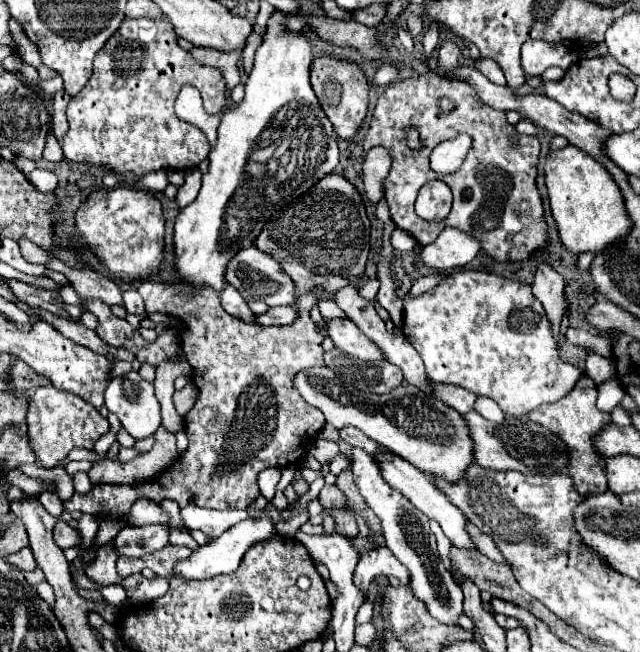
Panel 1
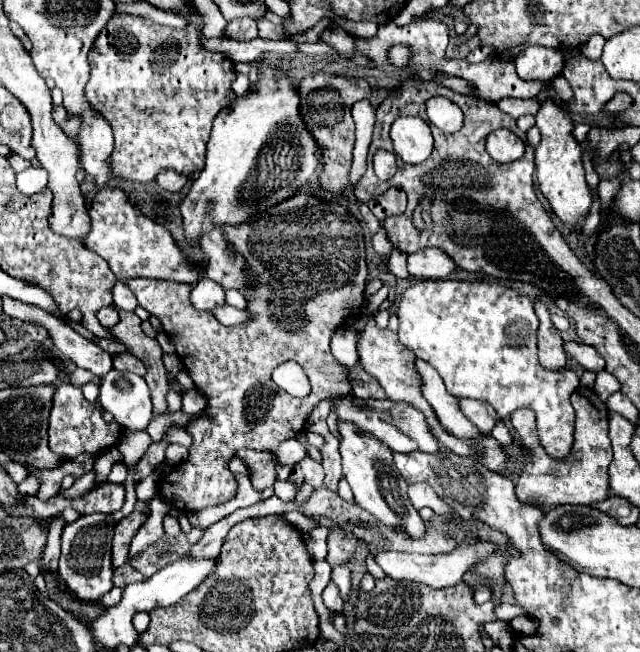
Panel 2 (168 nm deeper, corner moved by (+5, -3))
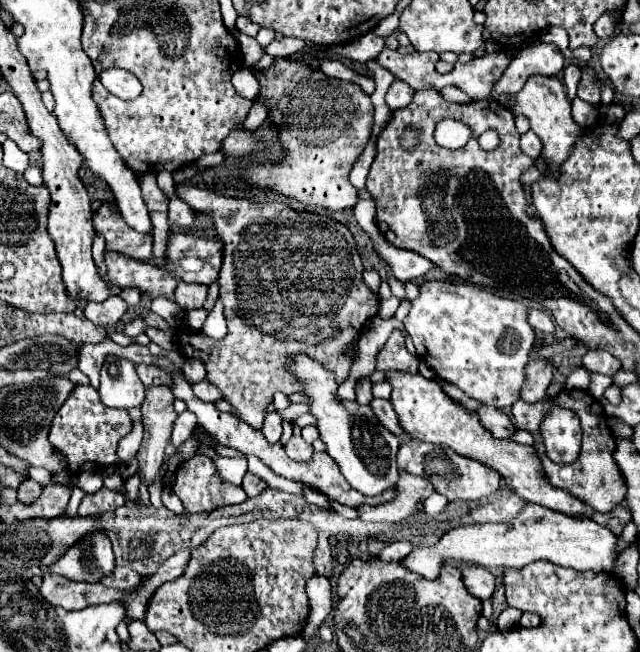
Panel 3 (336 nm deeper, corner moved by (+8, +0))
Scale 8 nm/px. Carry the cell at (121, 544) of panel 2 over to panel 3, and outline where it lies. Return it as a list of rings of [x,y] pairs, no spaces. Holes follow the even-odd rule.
[[[146,387],[146,397],[144,397],[144,405],[142,405],[142,421],[144,421],[144,439],[140,445],[140,451],[136,455],[138,467],[140,467],[140,475],[142,475],[142,485],[140,485],[140,505],[150,505],[148,499],[148,485],[152,483],[152,479],[156,477],[162,459],[164,459],[164,449],[166,443],[170,439],[172,433],[172,425],[176,419],[176,411],[174,411],[174,397],[172,391],[168,387]]]

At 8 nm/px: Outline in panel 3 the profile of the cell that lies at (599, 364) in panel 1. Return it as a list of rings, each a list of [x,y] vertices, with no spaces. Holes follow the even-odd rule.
[[[578,367],[578,369],[574,369],[570,375],[568,375],[568,379],[564,381],[564,389],[568,389],[568,391],[578,389],[578,390],[587,390],[588,389],[588,371],[582,367]]]

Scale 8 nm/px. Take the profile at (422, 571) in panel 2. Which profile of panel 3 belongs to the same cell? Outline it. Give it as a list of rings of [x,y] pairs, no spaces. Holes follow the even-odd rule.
[[[526,505],[514,519],[508,523],[480,523],[480,525],[460,525],[448,531],[432,547],[416,547],[400,563],[410,571],[420,573],[426,579],[432,579],[440,573],[446,561],[456,559],[466,565],[496,567],[496,569],[522,569],[534,561],[550,561],[554,565],[572,567],[576,571],[604,571],[610,573],[616,563],[614,547],[618,537],[606,527],[580,517],[568,517],[544,509],[540,505]]]

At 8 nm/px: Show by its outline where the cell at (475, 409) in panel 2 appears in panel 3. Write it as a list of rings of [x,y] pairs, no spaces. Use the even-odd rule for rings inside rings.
[[[482,405],[482,407],[478,409],[478,415],[480,415],[482,425],[484,425],[494,437],[498,437],[498,439],[510,439],[510,437],[516,433],[514,423],[512,423],[510,417],[504,415],[500,409]]]

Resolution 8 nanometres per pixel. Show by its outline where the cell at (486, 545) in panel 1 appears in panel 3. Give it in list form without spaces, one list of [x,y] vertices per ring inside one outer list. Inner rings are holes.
[[[400,471],[398,497],[388,505],[362,505],[358,507],[360,519],[366,523],[398,523],[416,513],[418,501],[428,499],[434,493],[432,483],[426,477],[416,477],[412,473]]]

